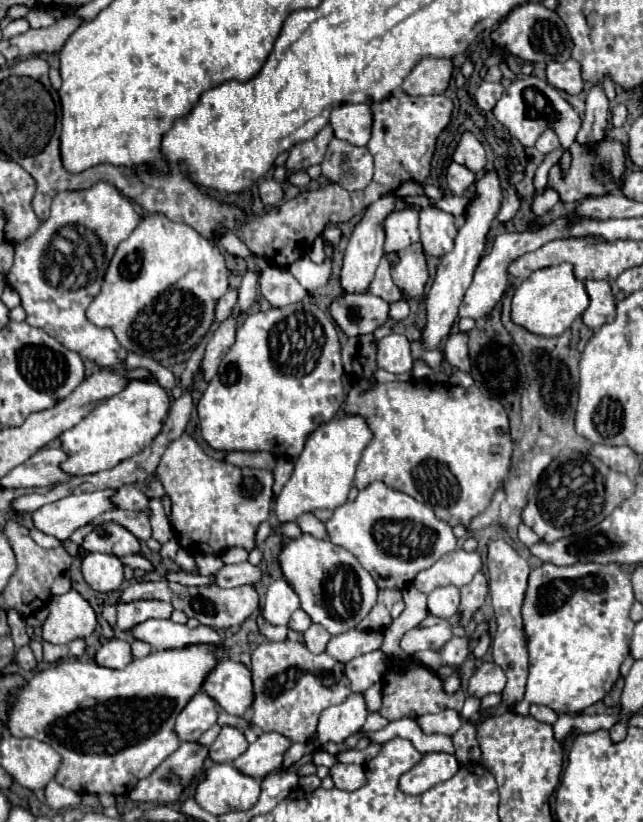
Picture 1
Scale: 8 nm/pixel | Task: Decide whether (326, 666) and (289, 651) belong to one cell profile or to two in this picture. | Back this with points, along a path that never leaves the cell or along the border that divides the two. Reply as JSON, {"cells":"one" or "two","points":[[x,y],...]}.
{"cells":"one","points":[[309,665]]}

